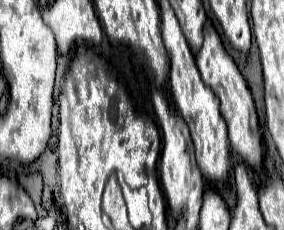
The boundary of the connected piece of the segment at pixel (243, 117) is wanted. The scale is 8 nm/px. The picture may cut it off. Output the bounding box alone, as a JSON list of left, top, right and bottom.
[195,21,263,169]

